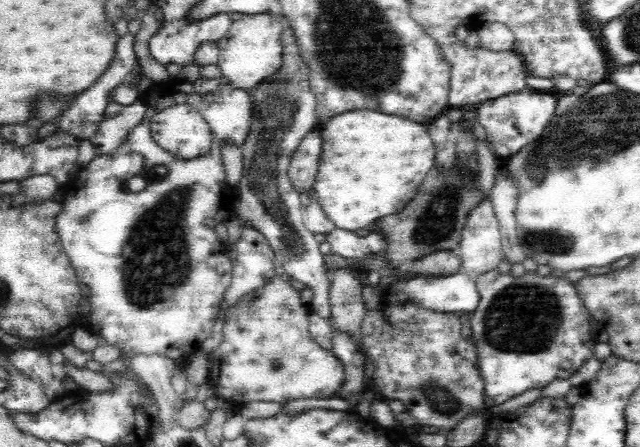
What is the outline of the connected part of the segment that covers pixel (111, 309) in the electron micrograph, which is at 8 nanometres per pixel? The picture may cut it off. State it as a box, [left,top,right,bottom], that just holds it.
[56,76,253,369]

